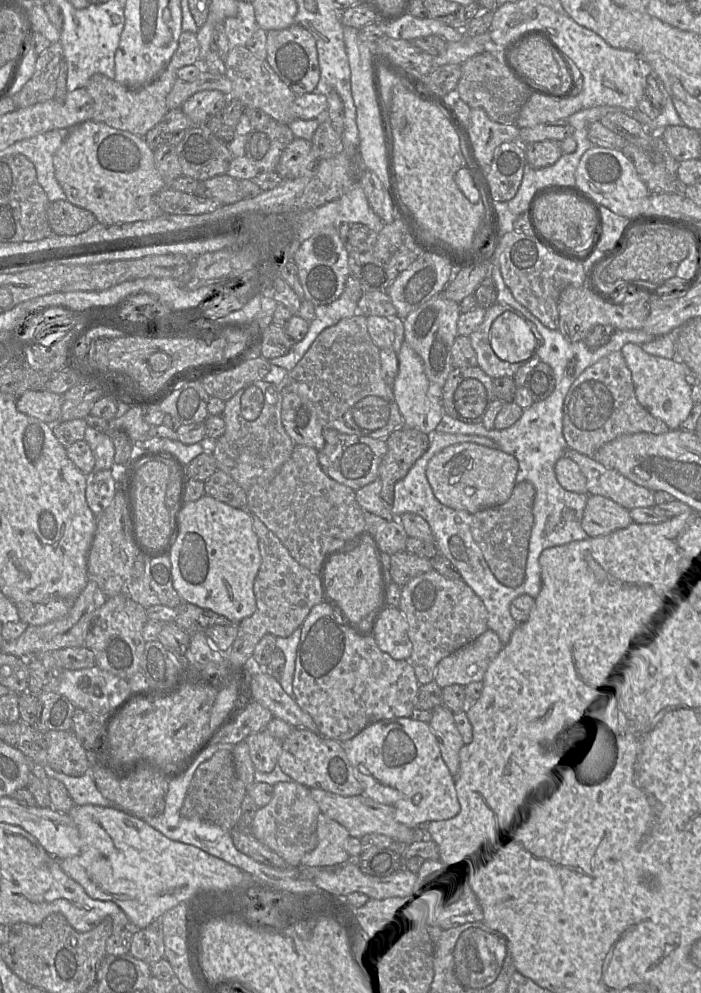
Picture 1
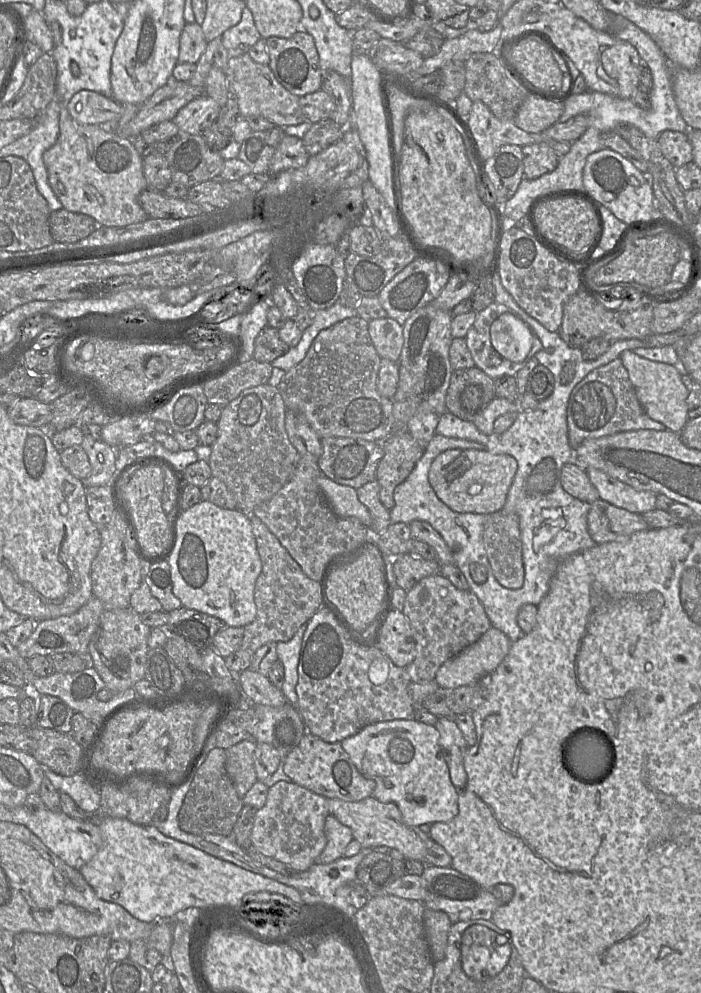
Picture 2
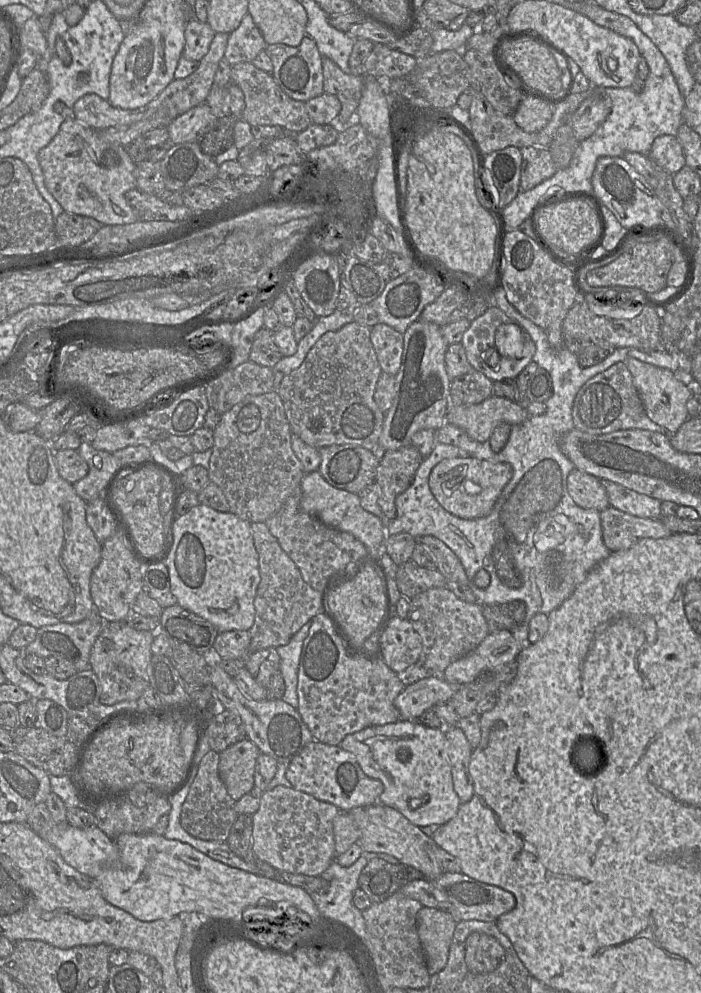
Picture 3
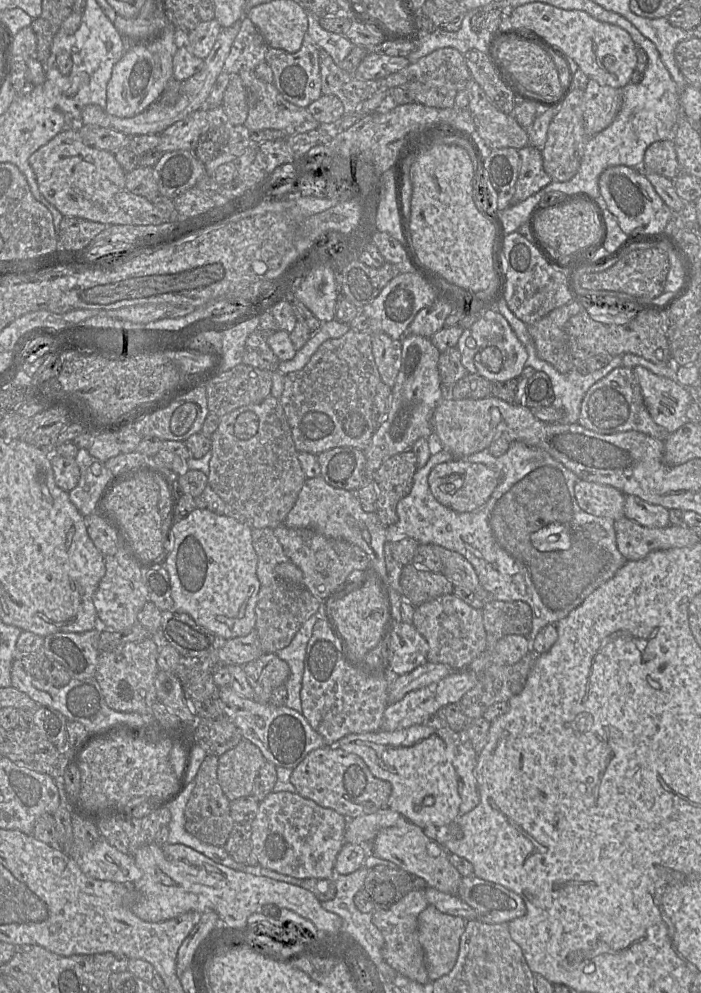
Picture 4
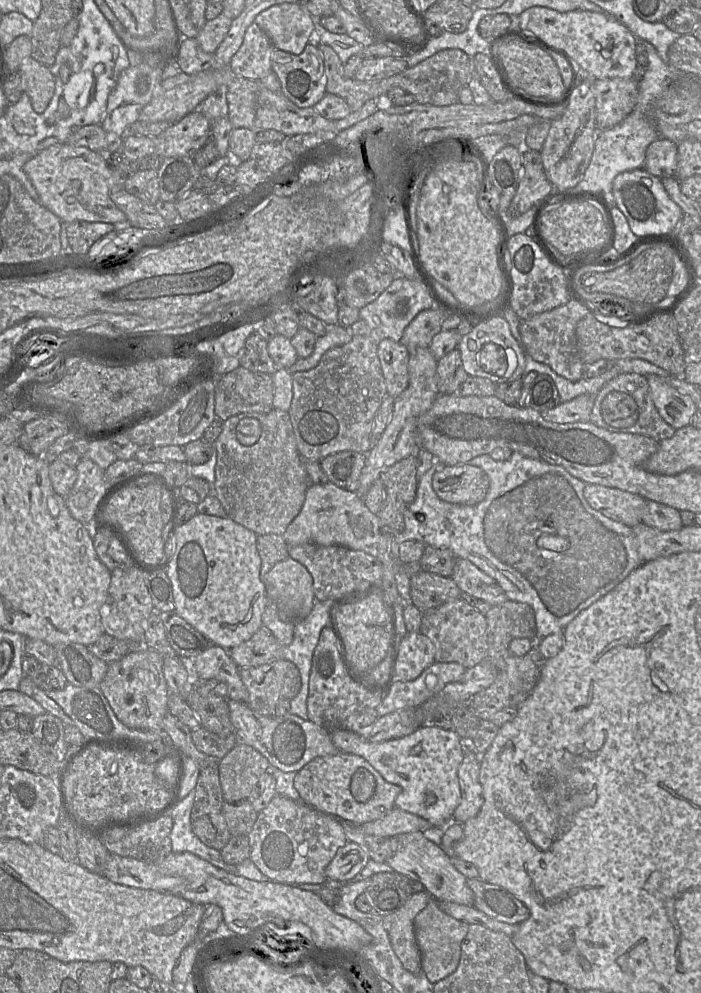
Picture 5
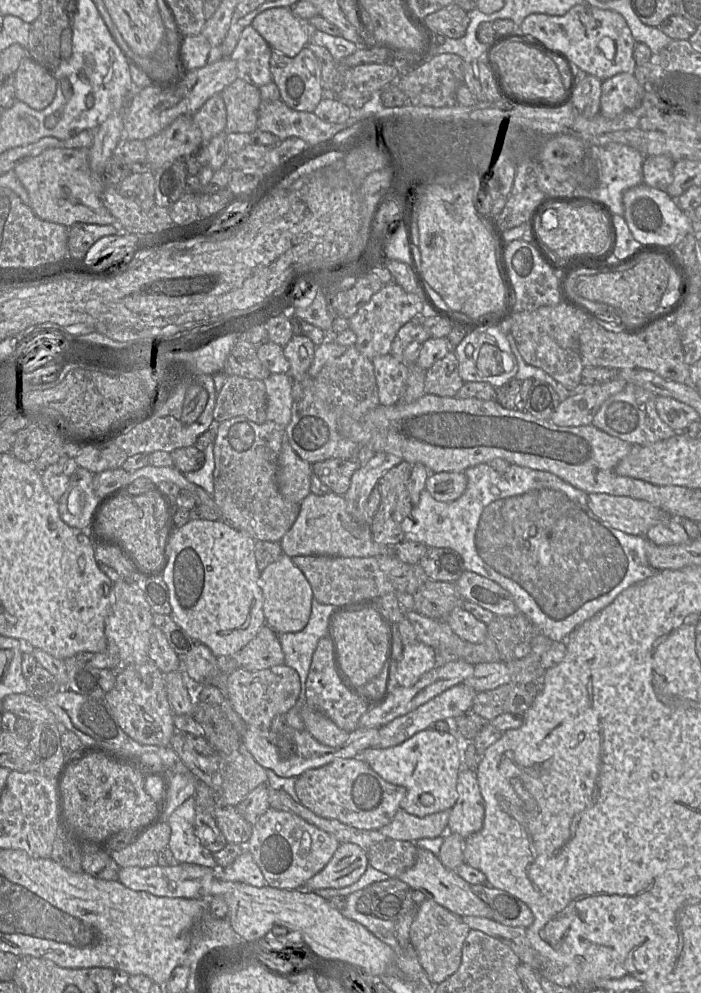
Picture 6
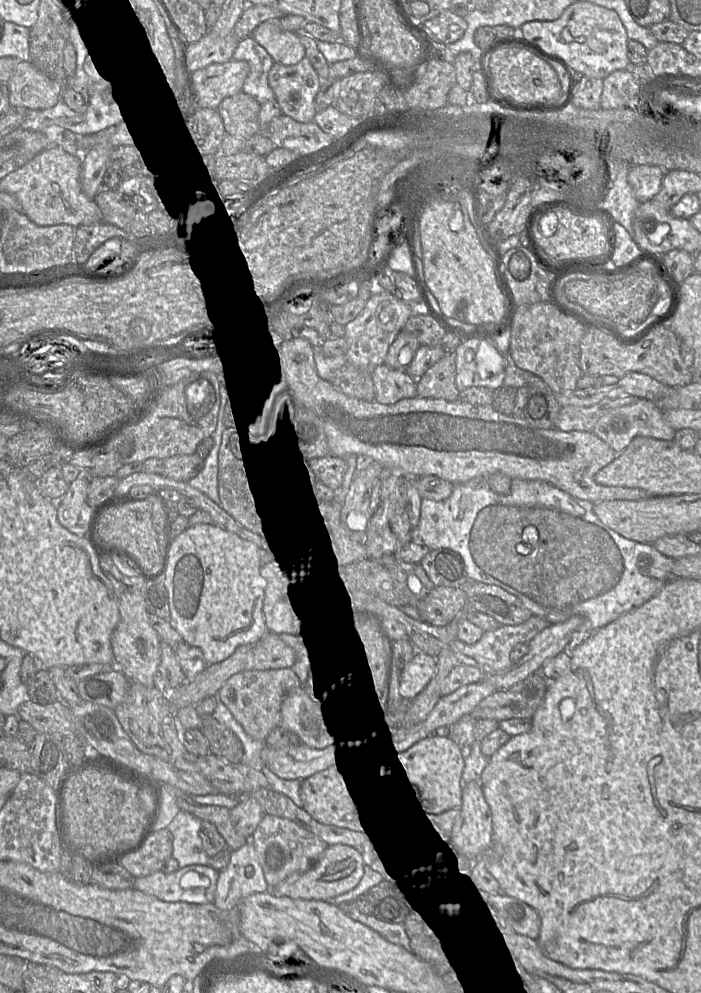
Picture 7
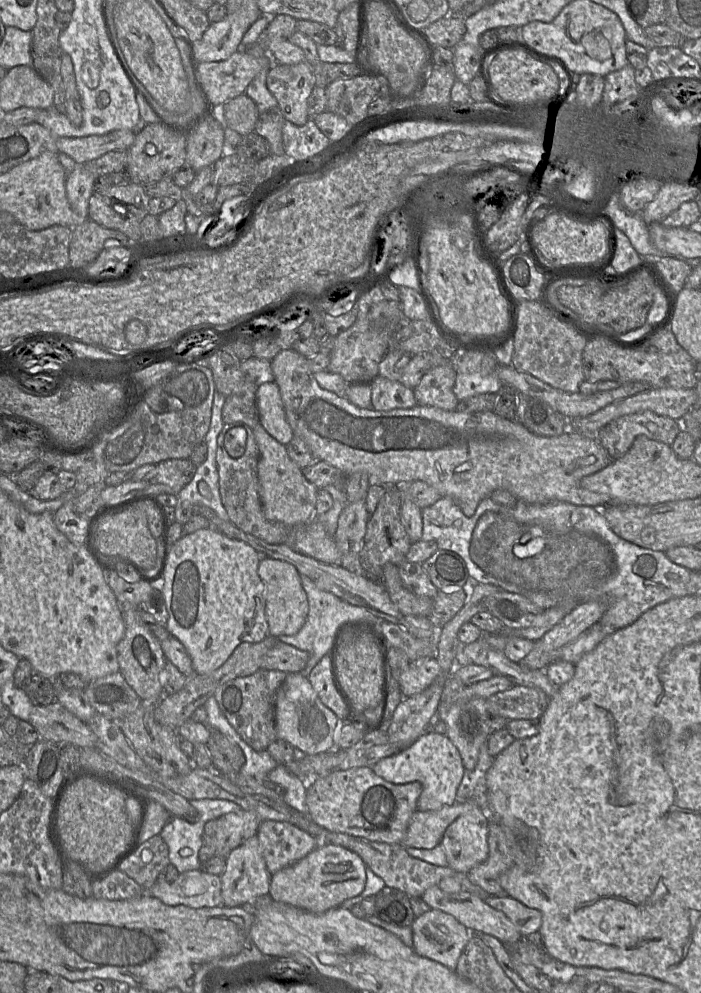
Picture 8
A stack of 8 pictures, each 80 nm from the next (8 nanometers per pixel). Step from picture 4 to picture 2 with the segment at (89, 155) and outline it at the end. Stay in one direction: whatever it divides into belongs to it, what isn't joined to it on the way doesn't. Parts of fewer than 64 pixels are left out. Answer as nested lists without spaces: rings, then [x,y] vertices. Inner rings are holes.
[[[59,98],[59,136],[56,143],[43,154],[49,184],[63,208],[89,215],[99,225],[107,227],[124,227],[146,220],[148,216],[138,198],[147,189],[147,182],[143,172],[143,156],[135,148],[134,140],[108,126],[76,122],[70,116],[67,104]]]

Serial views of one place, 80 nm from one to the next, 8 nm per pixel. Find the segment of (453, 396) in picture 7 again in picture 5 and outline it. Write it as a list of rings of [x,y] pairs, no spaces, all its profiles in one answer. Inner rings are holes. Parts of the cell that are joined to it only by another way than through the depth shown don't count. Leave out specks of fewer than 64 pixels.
[[[458,349],[449,352],[438,360],[436,379],[439,394],[455,394],[467,378],[468,374],[463,368]]]

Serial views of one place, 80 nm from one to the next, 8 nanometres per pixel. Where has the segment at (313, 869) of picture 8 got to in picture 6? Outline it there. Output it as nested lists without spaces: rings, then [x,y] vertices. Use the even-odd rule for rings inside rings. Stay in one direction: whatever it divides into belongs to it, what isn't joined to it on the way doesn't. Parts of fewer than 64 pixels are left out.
[[[341,843],[327,865],[296,890],[313,892],[323,888],[350,886],[359,880],[367,866],[367,856],[358,845]]]

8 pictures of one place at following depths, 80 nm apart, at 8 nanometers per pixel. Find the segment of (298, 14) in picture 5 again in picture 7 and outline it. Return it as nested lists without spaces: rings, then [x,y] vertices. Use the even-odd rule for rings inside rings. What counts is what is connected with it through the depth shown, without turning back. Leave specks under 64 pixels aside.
[[[279,18],[266,20],[252,32],[253,38],[269,53],[274,62],[293,65],[305,57],[299,33],[283,30]]]

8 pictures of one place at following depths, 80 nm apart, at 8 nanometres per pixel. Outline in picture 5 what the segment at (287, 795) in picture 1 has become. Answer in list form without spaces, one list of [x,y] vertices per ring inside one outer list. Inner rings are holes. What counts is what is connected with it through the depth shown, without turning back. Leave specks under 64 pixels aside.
[[[275,795],[269,804],[259,812],[250,831],[250,860],[269,879],[283,884],[323,884],[326,882],[325,869],[336,852],[347,843],[342,820],[322,813],[300,801]]]

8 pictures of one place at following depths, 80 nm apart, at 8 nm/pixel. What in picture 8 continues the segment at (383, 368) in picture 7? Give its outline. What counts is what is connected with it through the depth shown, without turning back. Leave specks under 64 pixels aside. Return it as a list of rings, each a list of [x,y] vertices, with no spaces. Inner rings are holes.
[[[378,375],[370,382],[372,390],[372,409],[389,411],[408,409],[417,406],[414,390],[400,381],[392,381]]]

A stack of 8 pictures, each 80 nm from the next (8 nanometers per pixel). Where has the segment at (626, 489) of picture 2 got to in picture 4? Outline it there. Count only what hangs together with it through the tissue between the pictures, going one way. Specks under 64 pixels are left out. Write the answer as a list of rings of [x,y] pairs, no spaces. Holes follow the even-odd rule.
[[[625,495],[624,516],[646,527],[664,528],[670,525],[669,509],[635,495]]]

